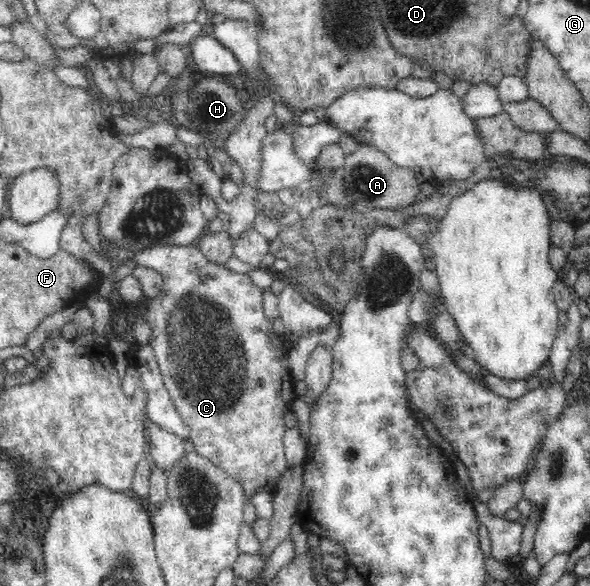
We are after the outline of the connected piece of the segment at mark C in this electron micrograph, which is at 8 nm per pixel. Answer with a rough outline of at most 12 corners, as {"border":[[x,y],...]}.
{"border":[[134,253],[195,452],[246,498],[289,470],[289,349],[248,274]]}

